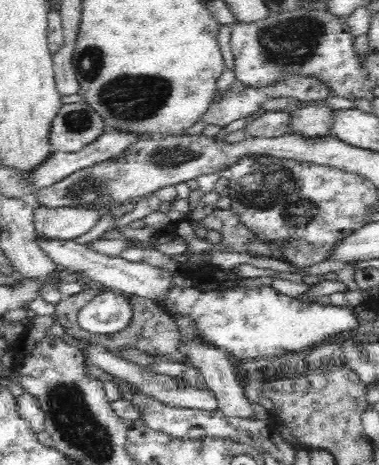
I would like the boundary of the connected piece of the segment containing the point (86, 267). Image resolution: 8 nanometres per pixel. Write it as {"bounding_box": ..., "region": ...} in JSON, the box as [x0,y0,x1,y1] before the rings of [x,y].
{"bounding_box":[40,241,174,306],"region":[[[44,241],[44,243],[40,243],[40,247],[58,266],[70,268],[74,272],[82,272],[89,279],[102,283],[104,288],[112,288],[138,297],[150,298],[158,306],[160,306],[160,297],[164,295],[169,287],[174,285],[172,282],[174,276],[163,269],[158,269],[158,267],[152,267],[152,265],[146,265],[145,263],[128,261],[122,256],[104,255],[94,249],[90,249],[86,244],[74,241]]]}

